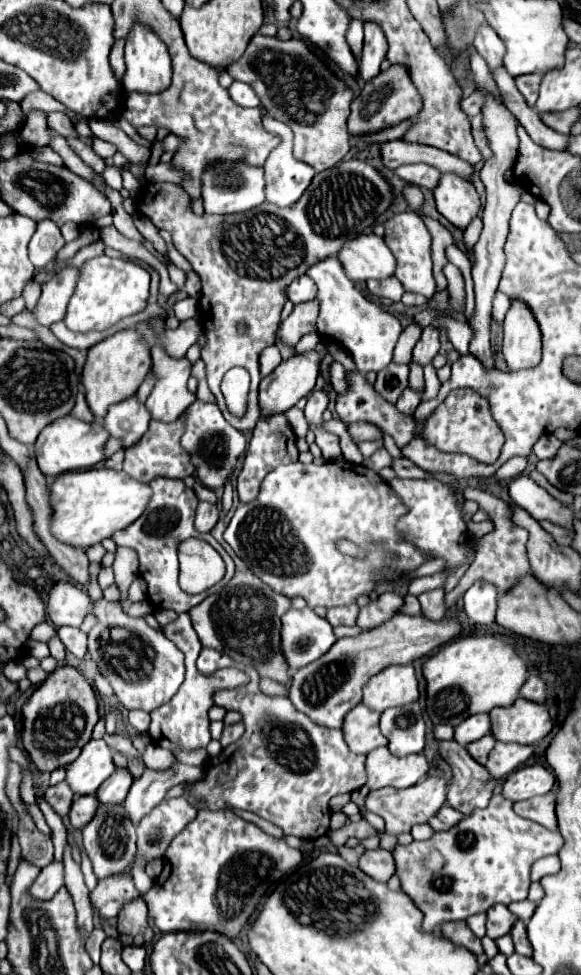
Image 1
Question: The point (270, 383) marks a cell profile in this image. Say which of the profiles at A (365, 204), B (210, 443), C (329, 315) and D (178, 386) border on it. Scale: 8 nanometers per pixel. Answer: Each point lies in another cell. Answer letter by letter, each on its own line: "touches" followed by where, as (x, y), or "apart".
A: touches (258, 399)
B: apart
C: apart
D: apart

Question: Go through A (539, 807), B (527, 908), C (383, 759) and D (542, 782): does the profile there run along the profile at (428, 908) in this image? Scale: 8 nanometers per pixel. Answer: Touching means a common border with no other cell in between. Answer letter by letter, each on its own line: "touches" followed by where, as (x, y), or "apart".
A: touches (531, 820)
B: touches (517, 901)
C: apart
D: touches (506, 798)

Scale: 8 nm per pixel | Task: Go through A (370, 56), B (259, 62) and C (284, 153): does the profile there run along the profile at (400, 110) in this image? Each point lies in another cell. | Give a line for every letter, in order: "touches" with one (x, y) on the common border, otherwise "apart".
A: touches (371, 79)
B: touches (347, 119)
C: apart

